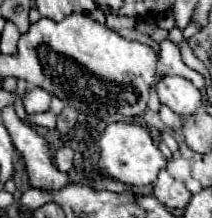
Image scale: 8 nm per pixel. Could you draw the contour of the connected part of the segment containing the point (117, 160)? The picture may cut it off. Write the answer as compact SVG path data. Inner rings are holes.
M111 123L99 137L99 161L93 167L93 173L113 177L125 185L151 185L157 179L157 173L167 167L165 155L153 143L149 131L135 123Z

